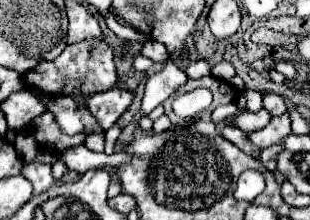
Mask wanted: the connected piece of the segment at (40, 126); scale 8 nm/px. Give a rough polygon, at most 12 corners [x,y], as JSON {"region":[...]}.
{"region":[[53,115],[33,119],[33,137],[41,151],[59,155],[85,141],[85,135],[61,133]]}

